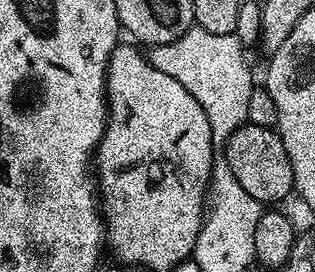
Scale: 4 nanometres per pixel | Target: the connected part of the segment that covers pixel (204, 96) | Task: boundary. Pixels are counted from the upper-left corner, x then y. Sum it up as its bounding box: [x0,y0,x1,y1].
[149,26,256,146]

